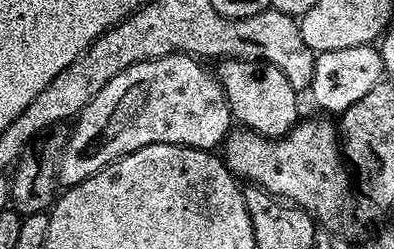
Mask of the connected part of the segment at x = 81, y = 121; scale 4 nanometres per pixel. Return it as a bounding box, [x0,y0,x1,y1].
[58,53,233,188]

